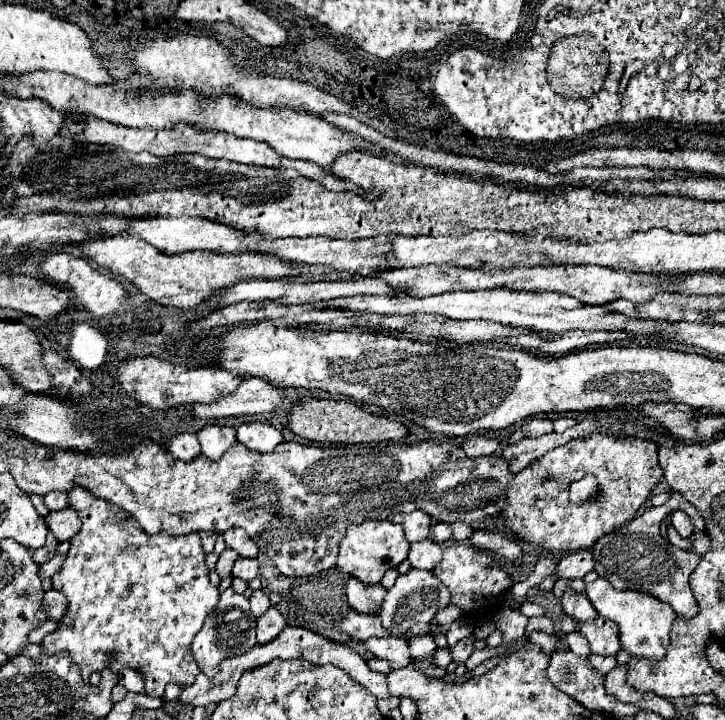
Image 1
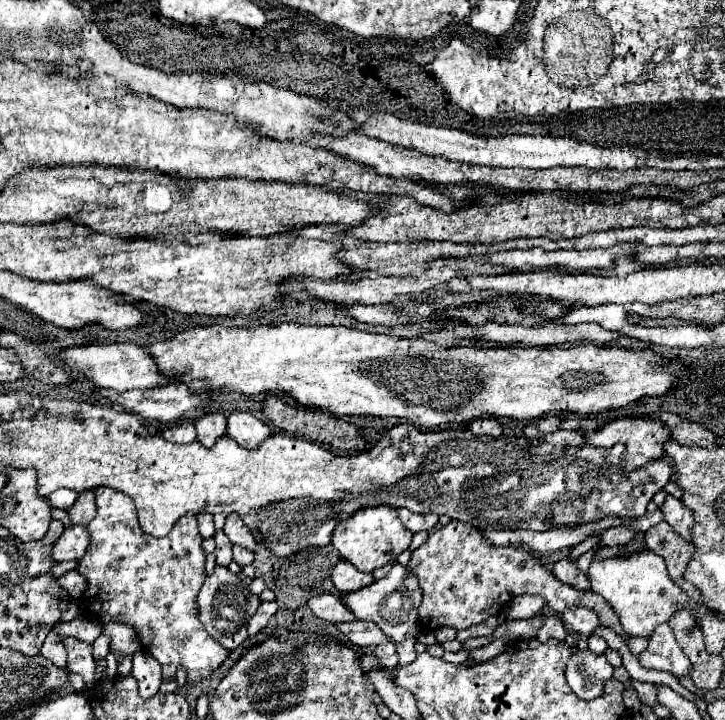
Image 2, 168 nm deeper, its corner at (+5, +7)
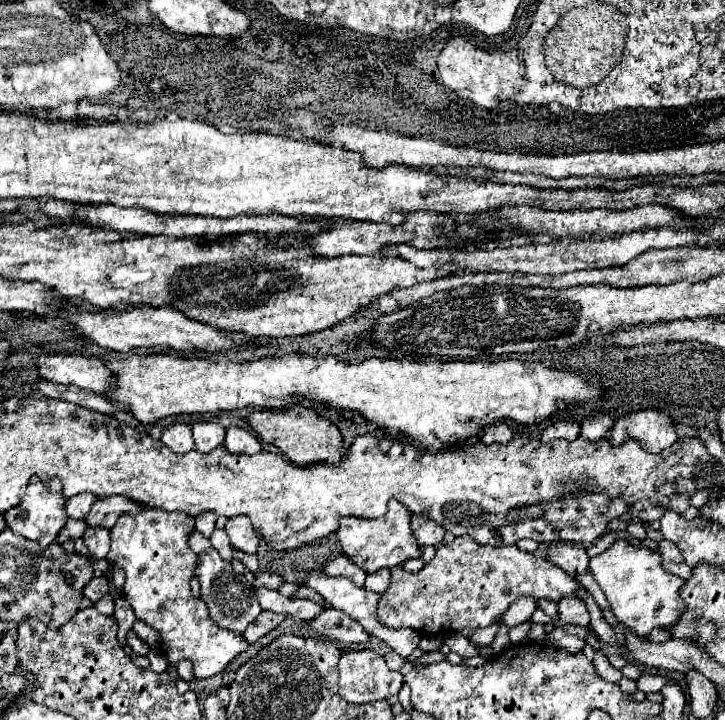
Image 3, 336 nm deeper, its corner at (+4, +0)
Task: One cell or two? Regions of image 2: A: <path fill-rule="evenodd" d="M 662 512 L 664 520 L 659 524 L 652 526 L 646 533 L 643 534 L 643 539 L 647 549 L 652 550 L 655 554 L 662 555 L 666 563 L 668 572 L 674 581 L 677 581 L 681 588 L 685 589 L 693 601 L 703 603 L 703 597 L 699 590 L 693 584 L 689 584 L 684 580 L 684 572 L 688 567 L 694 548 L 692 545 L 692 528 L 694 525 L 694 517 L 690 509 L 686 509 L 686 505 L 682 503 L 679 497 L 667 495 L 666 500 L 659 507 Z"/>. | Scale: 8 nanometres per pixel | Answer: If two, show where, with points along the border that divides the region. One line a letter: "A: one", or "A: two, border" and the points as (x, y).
A: two, border (664, 519), (683, 539), (691, 541)

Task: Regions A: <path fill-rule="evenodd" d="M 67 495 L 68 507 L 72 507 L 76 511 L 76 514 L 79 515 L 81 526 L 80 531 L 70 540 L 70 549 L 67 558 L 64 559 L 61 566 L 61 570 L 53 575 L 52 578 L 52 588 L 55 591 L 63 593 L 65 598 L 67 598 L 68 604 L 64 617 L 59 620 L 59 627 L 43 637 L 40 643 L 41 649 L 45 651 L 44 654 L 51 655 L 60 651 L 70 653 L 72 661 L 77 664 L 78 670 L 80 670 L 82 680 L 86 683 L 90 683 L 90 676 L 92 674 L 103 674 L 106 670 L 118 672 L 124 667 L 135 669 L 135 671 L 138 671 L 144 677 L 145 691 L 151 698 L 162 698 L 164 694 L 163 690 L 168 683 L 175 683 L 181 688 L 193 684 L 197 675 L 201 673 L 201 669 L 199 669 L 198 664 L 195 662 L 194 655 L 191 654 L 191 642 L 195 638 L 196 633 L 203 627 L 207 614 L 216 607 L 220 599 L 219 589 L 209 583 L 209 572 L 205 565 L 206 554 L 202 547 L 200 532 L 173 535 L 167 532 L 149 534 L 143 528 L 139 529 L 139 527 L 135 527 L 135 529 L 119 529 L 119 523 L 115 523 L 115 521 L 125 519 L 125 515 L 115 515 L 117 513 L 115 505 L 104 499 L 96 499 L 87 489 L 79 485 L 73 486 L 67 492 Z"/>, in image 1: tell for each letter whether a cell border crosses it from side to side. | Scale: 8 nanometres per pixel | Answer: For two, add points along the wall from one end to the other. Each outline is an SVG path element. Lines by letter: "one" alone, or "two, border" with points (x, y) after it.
A: one

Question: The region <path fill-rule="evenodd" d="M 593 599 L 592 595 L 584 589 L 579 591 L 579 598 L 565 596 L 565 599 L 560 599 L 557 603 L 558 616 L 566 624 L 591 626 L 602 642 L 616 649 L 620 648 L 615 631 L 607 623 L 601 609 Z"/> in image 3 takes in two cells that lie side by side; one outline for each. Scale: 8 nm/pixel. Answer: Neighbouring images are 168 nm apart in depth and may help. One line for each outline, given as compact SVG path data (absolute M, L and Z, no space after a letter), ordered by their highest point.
M581 589L581 591L579 591L579 598L585 603L585 607L587 607L589 611L589 626L591 626L600 640L616 649L620 648L617 643L615 631L605 620L601 609L593 600L592 595L588 591Z
M565 596L565 599L560 599L557 603L560 619L566 624L588 626L589 611L585 607L585 603L580 598L574 596Z

